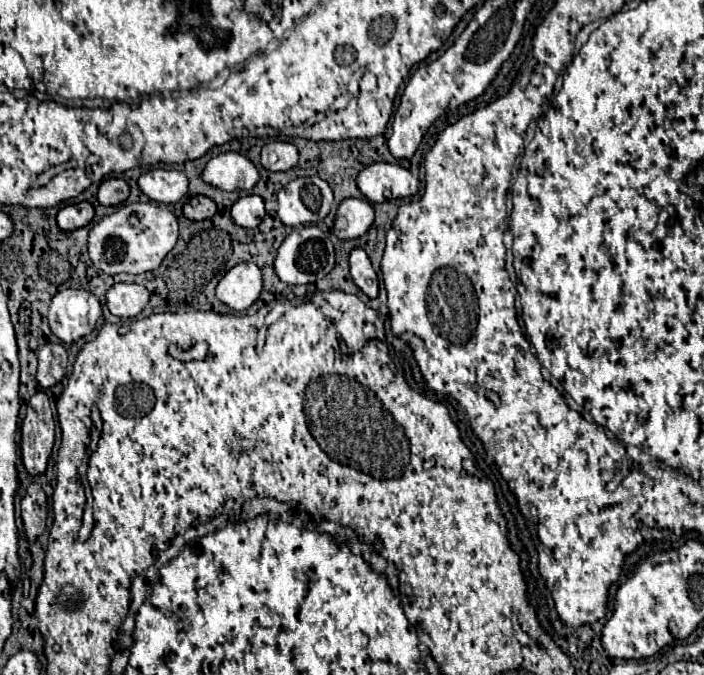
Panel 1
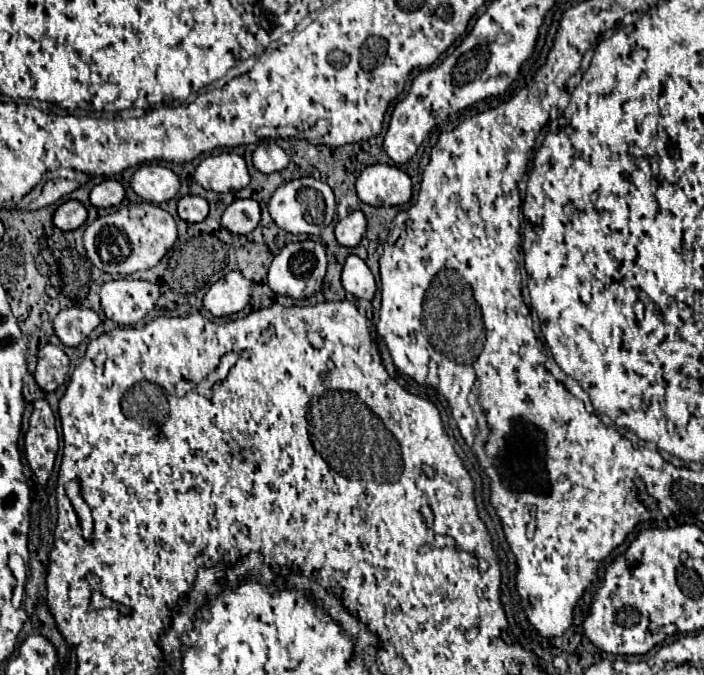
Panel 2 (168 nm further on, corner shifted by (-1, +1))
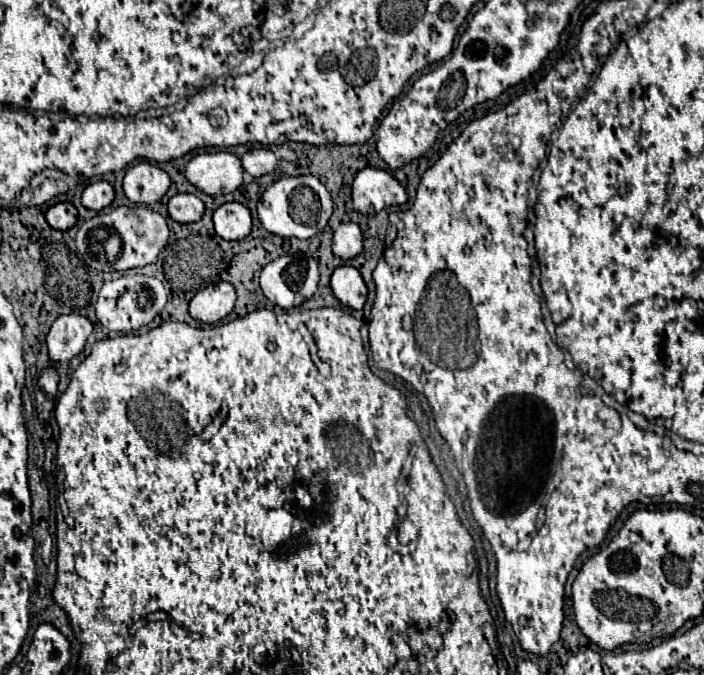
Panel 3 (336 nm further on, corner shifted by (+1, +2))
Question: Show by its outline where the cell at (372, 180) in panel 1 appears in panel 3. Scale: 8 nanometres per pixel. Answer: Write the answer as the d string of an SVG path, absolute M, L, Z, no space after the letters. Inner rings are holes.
M366 167L356 175L352 183L352 201L356 211L374 215L384 207L406 203L408 195L392 173L376 167Z

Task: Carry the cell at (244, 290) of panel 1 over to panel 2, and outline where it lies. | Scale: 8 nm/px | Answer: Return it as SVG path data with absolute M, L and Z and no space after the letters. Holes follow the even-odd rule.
M230 272L210 286L204 296L204 308L214 316L230 316L250 302L252 282L240 272Z

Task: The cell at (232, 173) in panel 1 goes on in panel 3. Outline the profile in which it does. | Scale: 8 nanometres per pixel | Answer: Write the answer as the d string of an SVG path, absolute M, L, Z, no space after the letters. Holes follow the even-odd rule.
M228 151L200 153L186 165L186 179L206 195L226 195L242 185L242 161Z

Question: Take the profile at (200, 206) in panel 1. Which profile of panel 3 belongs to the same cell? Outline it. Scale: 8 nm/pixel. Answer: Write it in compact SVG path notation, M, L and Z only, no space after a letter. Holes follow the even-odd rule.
M190 193L174 195L168 201L168 213L178 223L194 223L204 215L204 203Z

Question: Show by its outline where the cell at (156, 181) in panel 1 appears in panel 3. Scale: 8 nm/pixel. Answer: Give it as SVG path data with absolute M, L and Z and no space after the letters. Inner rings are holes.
M140 161L124 175L124 193L132 203L156 203L170 187L170 177L160 167Z

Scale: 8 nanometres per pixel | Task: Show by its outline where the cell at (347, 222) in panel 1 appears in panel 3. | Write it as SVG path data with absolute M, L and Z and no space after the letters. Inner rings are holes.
M344 221L338 225L332 239L332 251L342 259L352 259L362 251L362 231L358 223Z

